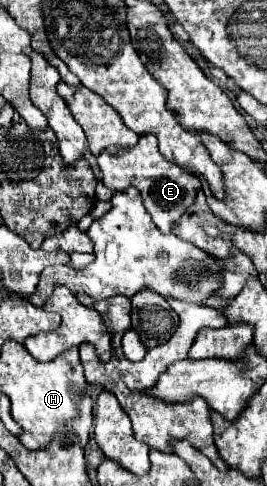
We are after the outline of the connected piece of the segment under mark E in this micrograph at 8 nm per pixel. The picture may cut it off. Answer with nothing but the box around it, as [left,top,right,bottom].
[97,134,201,234]

